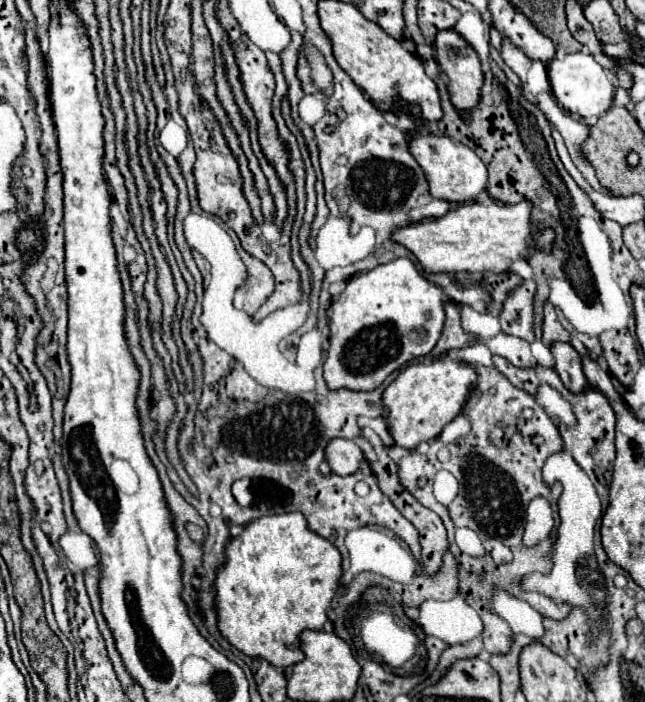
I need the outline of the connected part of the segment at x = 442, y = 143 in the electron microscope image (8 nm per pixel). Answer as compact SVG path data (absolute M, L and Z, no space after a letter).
M418 129L418 131L410 133L408 149L414 155L414 159L418 161L418 165L422 167L432 197L444 199L444 201L466 203L466 201L472 201L478 193L482 193L486 189L488 173L486 173L486 167L480 161L480 157L466 145L456 145L448 135L436 135L436 133L424 135Z

